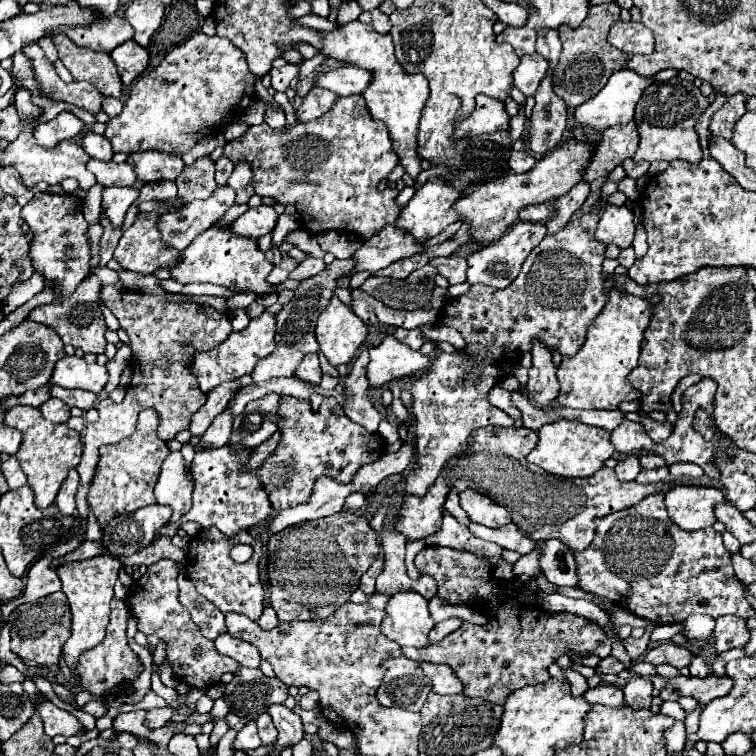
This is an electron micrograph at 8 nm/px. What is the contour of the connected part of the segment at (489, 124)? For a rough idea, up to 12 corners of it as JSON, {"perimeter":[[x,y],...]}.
{"perimeter":[[476,95],[476,109],[454,127],[468,139],[510,129],[504,103]]}

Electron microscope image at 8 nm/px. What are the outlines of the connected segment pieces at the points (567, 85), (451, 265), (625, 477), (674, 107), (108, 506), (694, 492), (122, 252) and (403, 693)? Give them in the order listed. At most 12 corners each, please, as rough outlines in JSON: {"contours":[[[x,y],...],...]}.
{"contours":[[[618,3],[592,5],[576,27],[560,27],[552,89],[576,109],[628,55],[608,43]],[[460,255],[430,259],[450,283],[466,281],[466,259]],[[638,455],[616,465],[620,481],[634,481],[640,473]],[[678,77],[636,105],[634,161],[698,163],[710,101]],[[156,411],[100,447],[88,503],[104,529],[156,503],[170,453]],[[672,487],[670,519],[684,531],[712,527],[716,487]],[[178,197],[138,213],[114,251],[126,271],[152,275],[180,261],[162,241],[162,213],[184,207]],[[386,659],[380,705],[420,711],[432,691],[420,663]]]}

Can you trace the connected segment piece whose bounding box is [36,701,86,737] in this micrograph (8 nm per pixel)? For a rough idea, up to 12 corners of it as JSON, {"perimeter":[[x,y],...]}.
{"perimeter":[[50,701],[36,703],[48,737],[86,731],[72,713]]}

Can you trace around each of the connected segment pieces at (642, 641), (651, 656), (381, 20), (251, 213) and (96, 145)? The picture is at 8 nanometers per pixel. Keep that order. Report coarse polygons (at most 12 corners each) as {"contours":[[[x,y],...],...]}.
{"contours":[[[649,622],[640,639],[618,639],[632,663],[644,657],[655,623]],[[660,643],[644,661],[688,667],[694,653],[684,645]],[[380,9],[364,11],[358,17],[378,33],[390,33],[388,15]],[[268,205],[250,207],[232,233],[258,239],[272,233],[278,213]],[[86,133],[82,147],[92,159],[110,161],[108,139]]]}

